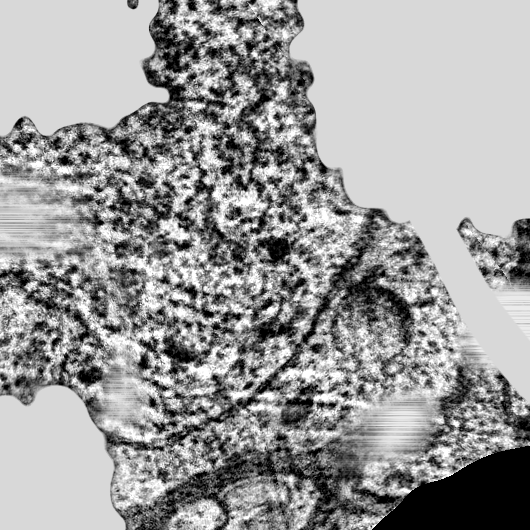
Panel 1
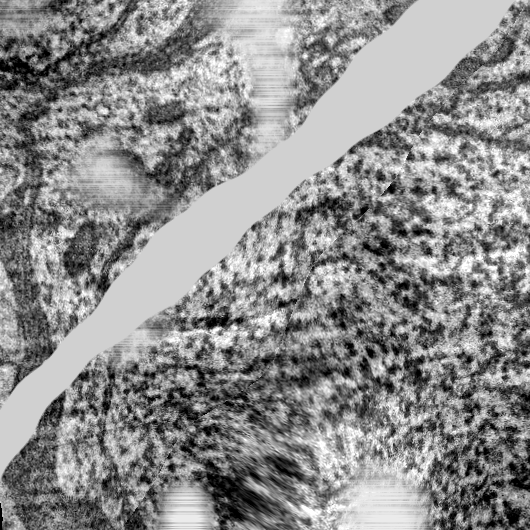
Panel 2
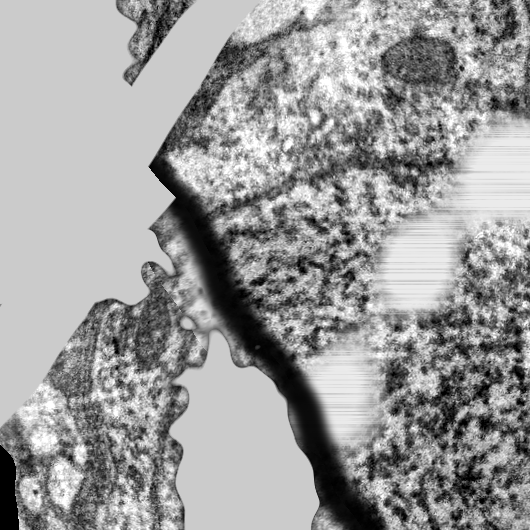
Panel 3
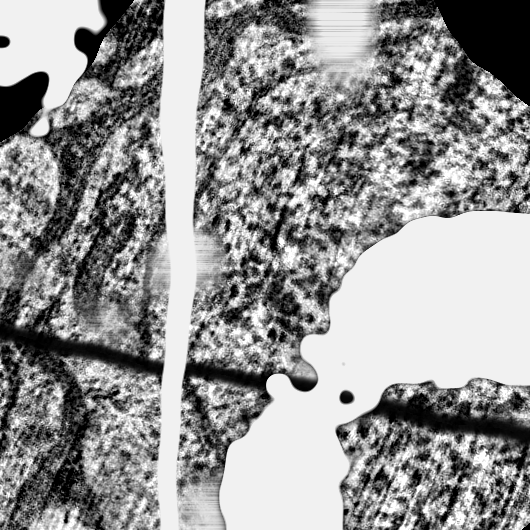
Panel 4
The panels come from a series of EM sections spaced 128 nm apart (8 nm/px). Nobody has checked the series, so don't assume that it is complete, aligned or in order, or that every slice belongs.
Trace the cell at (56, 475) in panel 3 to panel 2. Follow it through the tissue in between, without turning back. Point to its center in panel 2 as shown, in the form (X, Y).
(0, 381)

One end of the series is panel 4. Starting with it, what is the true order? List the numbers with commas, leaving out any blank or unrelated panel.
4, 3, 2, 1

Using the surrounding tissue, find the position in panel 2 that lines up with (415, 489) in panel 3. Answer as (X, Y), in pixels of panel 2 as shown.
(460, 412)

